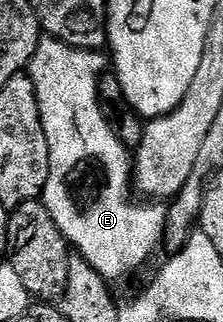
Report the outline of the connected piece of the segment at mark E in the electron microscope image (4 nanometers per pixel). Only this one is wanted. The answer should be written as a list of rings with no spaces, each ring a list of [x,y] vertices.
[[[48,37],[42,38],[41,44],[35,49],[33,60],[29,63],[27,74],[29,79],[35,85],[35,93],[37,94],[37,104],[39,105],[39,113],[41,114],[41,124],[43,125],[43,133],[47,137],[47,149],[49,150],[49,172],[47,173],[47,185],[45,186],[45,194],[43,202],[47,209],[47,213],[54,219],[55,225],[61,231],[68,246],[72,248],[76,254],[86,259],[87,264],[95,269],[106,281],[113,279],[121,279],[124,275],[129,275],[132,271],[137,271],[149,259],[149,254],[156,249],[157,243],[162,242],[165,234],[165,224],[167,222],[167,211],[160,202],[157,201],[141,201],[145,203],[132,203],[129,200],[129,187],[131,191],[131,151],[130,148],[123,146],[119,141],[119,137],[115,137],[115,133],[111,133],[111,125],[107,125],[107,121],[101,112],[99,105],[99,88],[97,82],[101,79],[101,70],[107,67],[107,59],[101,51],[84,51],[82,47],[72,47],[66,43],[60,43],[58,39]]]

